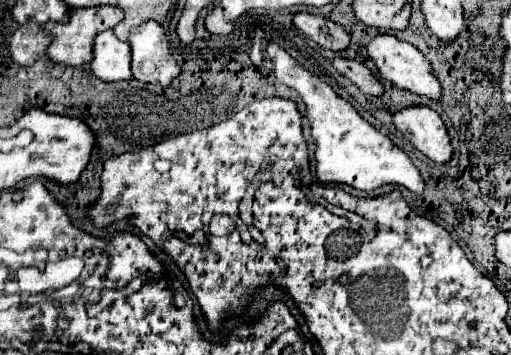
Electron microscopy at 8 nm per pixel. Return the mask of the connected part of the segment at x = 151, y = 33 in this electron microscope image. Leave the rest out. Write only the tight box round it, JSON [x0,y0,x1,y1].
[129,21,181,85]

